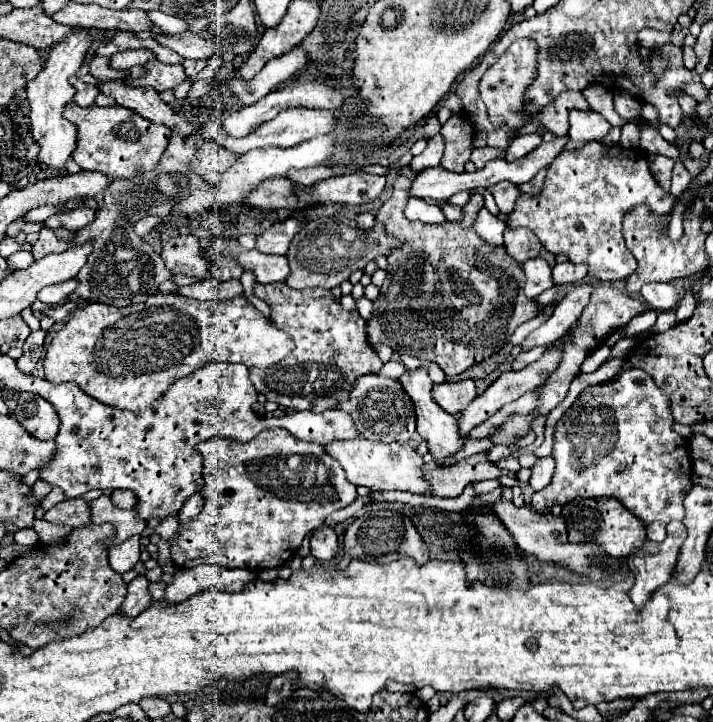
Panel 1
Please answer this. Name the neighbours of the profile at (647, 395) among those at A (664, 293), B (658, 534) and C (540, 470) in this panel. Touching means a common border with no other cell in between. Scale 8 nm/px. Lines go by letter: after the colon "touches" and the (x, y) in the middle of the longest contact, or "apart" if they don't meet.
A: apart
B: touches (656, 521)
C: touches (552, 474)

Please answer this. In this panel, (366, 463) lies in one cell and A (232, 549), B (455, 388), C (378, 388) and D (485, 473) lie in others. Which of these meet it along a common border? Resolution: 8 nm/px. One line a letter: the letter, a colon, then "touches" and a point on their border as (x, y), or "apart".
A: touches (340, 465)
B: apart
C: touches (383, 441)
D: touches (429, 482)

